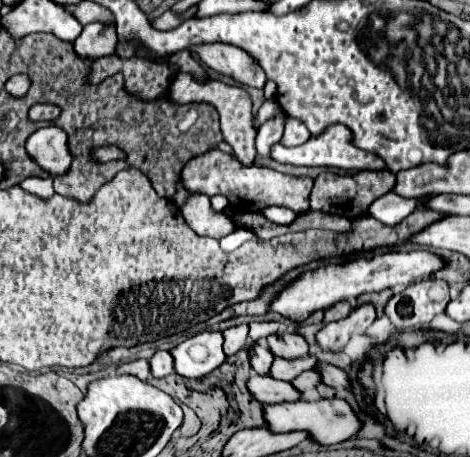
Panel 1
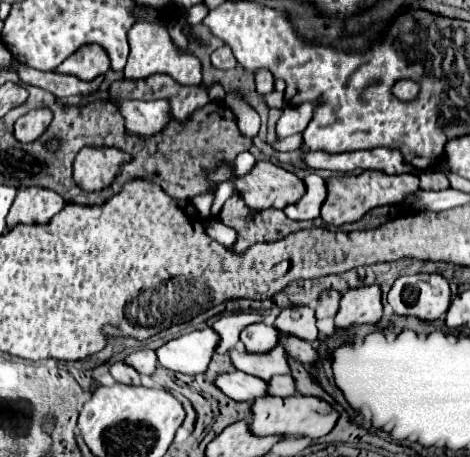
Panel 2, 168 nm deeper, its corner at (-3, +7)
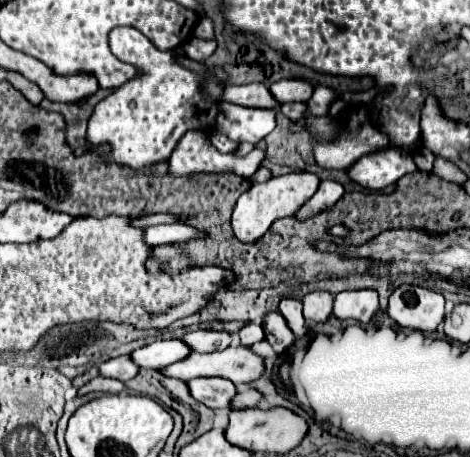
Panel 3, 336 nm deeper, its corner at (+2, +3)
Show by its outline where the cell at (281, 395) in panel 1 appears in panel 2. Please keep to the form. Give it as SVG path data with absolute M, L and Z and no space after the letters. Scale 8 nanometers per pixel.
M232 371L232 373L222 373L216 377L214 385L230 399L234 401L252 401L252 397L262 397L268 395L264 393L266 381L260 381L252 375Z

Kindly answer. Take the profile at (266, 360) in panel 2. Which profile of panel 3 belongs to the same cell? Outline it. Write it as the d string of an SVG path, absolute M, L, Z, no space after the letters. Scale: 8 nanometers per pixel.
M227 347L223 351L217 351L217 353L191 353L187 359L183 361L177 361L169 367L163 369L163 375L167 377L177 377L177 379L183 379L183 381L189 381L193 377L225 377L229 381L233 381L235 385L239 383L253 383L257 381L259 377L263 377L265 373L265 359L261 355L257 355L255 351L247 349L247 347Z

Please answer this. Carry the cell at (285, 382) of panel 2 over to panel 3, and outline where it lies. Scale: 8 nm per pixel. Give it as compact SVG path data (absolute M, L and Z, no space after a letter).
M241 385L239 393L235 395L233 403L231 403L233 409L245 409L245 407L265 407L265 397L253 389L251 385Z

